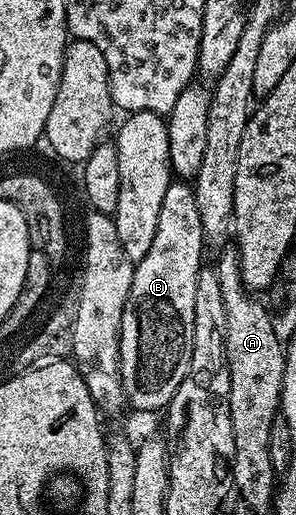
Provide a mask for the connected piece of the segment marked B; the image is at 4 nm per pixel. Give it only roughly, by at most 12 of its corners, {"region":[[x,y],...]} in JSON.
{"region":[[192,183],[163,194],[121,319],[130,409],[191,366],[206,248]]}

